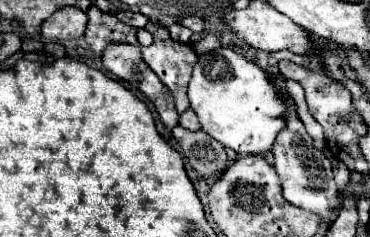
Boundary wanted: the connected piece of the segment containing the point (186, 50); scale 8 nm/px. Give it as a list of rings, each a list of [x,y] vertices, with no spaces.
[[[148,23],[146,29],[152,31],[154,43],[150,47],[138,45],[142,51],[142,59],[158,75],[158,79],[172,91],[176,99],[176,111],[184,113],[190,107],[186,87],[192,77],[192,67],[198,61],[198,55],[190,45],[174,43],[166,27]]]

